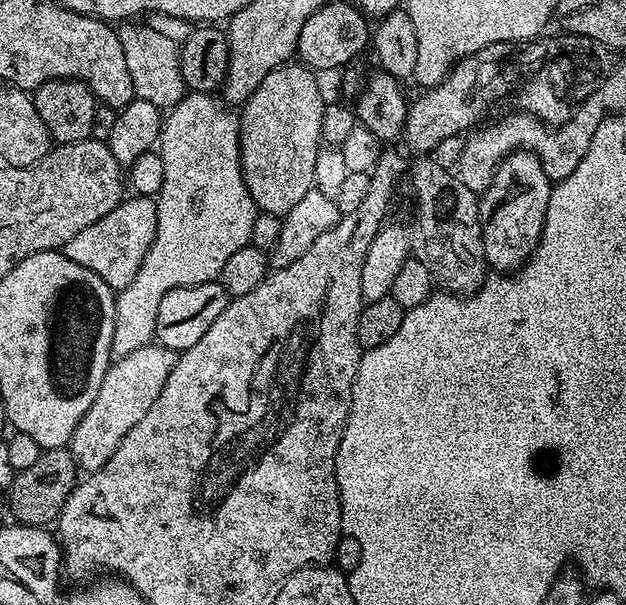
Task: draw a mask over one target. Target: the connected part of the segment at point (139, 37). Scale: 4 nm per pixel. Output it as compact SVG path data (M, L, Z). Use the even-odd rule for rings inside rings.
M130 20L117 27L122 54L130 72L131 84L135 88L137 99L151 102L167 110L176 105L186 94L184 79L181 74L179 43L157 32L148 24Z

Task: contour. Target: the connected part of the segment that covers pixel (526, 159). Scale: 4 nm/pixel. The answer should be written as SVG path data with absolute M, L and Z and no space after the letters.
M514 150L496 165L490 186L478 196L485 258L493 273L511 274L531 258L542 238L552 186L553 181L542 170L542 162L532 152Z

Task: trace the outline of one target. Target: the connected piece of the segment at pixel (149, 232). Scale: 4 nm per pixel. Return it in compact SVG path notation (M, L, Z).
M132 194L121 200L117 208L110 210L106 218L98 218L94 226L86 226L86 230L74 234L74 238L64 244L62 251L70 262L78 262L78 266L98 274L106 286L119 290L134 282L134 274L138 274L138 266L142 266L142 258L146 258L154 242L157 226L155 199Z

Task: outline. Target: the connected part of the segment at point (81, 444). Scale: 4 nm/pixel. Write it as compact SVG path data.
M153 342L142 346L142 350L126 354L126 358L109 363L102 386L98 386L98 394L94 402L90 402L90 410L82 414L82 422L78 422L72 435L70 451L81 473L97 472L110 462L110 454L118 450L118 442L146 418L146 410L150 410L158 394L162 394L162 386L166 386L166 378L170 378L170 370L174 370L177 359L177 352Z

